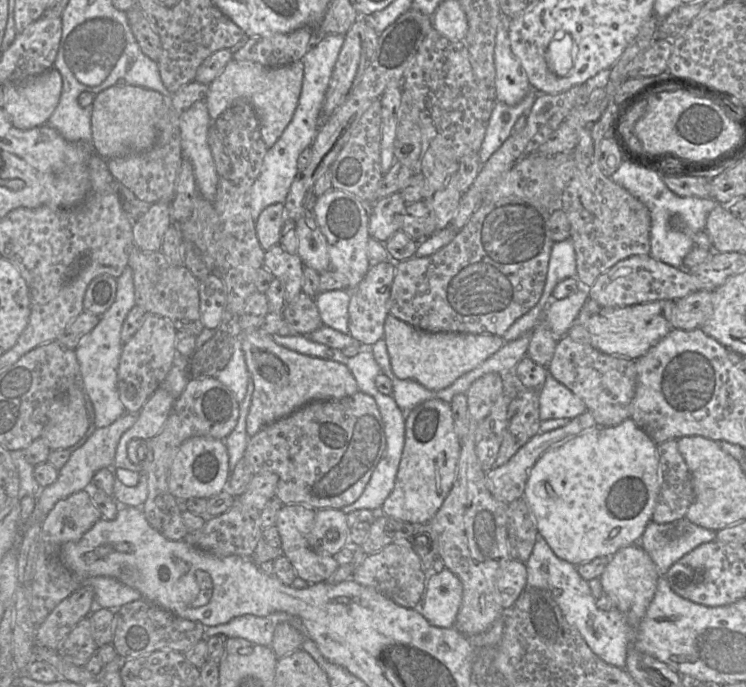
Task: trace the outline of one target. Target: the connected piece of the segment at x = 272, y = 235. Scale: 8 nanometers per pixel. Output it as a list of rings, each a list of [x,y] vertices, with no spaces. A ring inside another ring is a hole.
[[[282,203],[268,206],[259,215],[255,227],[258,241],[266,252],[270,248],[280,245],[284,233],[285,207]]]

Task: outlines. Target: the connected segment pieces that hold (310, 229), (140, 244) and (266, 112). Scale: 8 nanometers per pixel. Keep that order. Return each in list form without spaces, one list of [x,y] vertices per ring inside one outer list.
[[[313,211],[306,212],[293,227],[298,241],[297,255],[305,267],[319,274],[331,268],[327,242],[315,220]]]
[[[171,202],[151,204],[148,211],[132,225],[134,245],[141,251],[161,250],[164,234],[173,224]]]
[[[231,59],[222,73],[209,84],[205,99],[209,115],[215,121],[235,101],[250,103],[260,120],[262,139],[270,149],[292,120],[302,90],[303,75],[304,64],[301,60],[268,67],[253,61]]]

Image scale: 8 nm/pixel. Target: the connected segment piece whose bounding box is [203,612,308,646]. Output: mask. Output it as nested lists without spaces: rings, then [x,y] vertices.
[[[275,612],[265,617],[240,615],[225,624],[205,626],[203,640],[214,635],[223,635],[242,638],[257,645],[271,646],[274,630],[280,623],[288,623],[298,630],[304,639],[308,638],[307,631],[298,617],[286,612]]]

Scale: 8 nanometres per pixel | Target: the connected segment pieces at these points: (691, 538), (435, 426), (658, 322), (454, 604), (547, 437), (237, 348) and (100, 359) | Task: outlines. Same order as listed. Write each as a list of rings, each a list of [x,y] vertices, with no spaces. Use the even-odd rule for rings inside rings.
[[[682,518],[664,524],[650,521],[639,544],[650,555],[659,576],[664,576],[682,556],[697,546],[714,540],[715,537],[715,531]]]
[[[430,399],[406,413],[405,442],[394,488],[381,506],[384,515],[422,525],[437,513],[451,490],[460,456],[450,403]]]
[[[589,298],[581,308],[574,324],[579,324],[586,329],[591,345],[597,350],[608,355],[636,360],[673,329],[670,316],[674,303],[673,300],[657,300],[608,308],[599,306]]]
[[[450,570],[428,575],[420,613],[430,625],[453,627],[461,602],[461,581]]]
[[[586,411],[571,419],[565,426],[549,432],[538,433],[521,447],[506,464],[497,468],[492,468],[486,472],[486,484],[491,495],[496,500],[507,504],[516,499],[524,498],[524,489],[528,480],[529,472],[541,455],[553,444],[570,436],[577,435],[596,425],[597,424],[592,414],[589,411]]]
[[[241,339],[235,340],[233,353],[228,364],[213,378],[228,387],[237,402],[243,401],[248,388],[249,372],[242,351]]]
[[[126,266],[117,278],[116,298],[110,308],[100,317],[95,328],[79,343],[75,349],[80,365],[83,389],[94,408],[94,425],[96,428],[109,426],[126,413],[120,400],[117,387],[117,373],[123,349],[121,330],[130,310],[136,305],[133,271]]]

